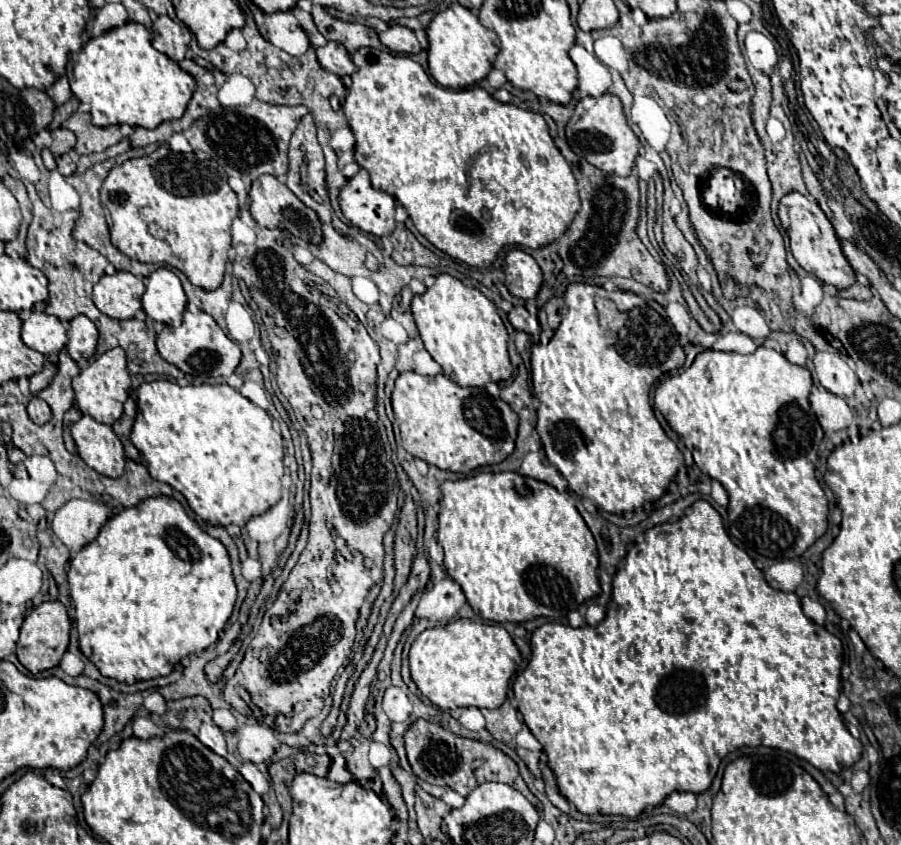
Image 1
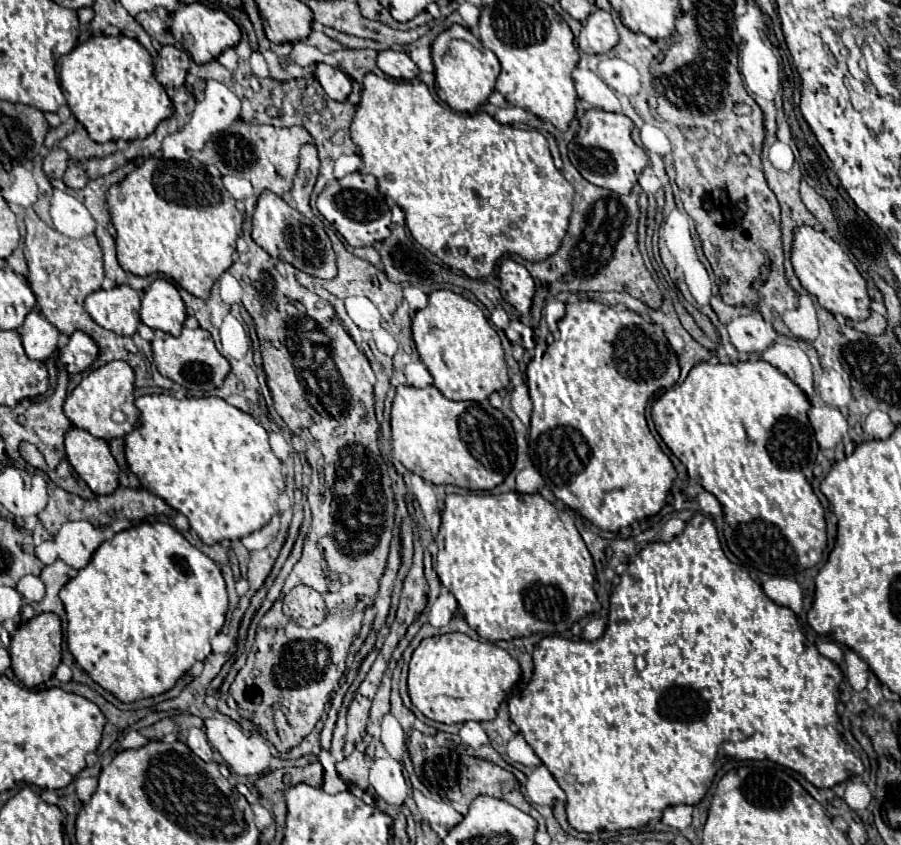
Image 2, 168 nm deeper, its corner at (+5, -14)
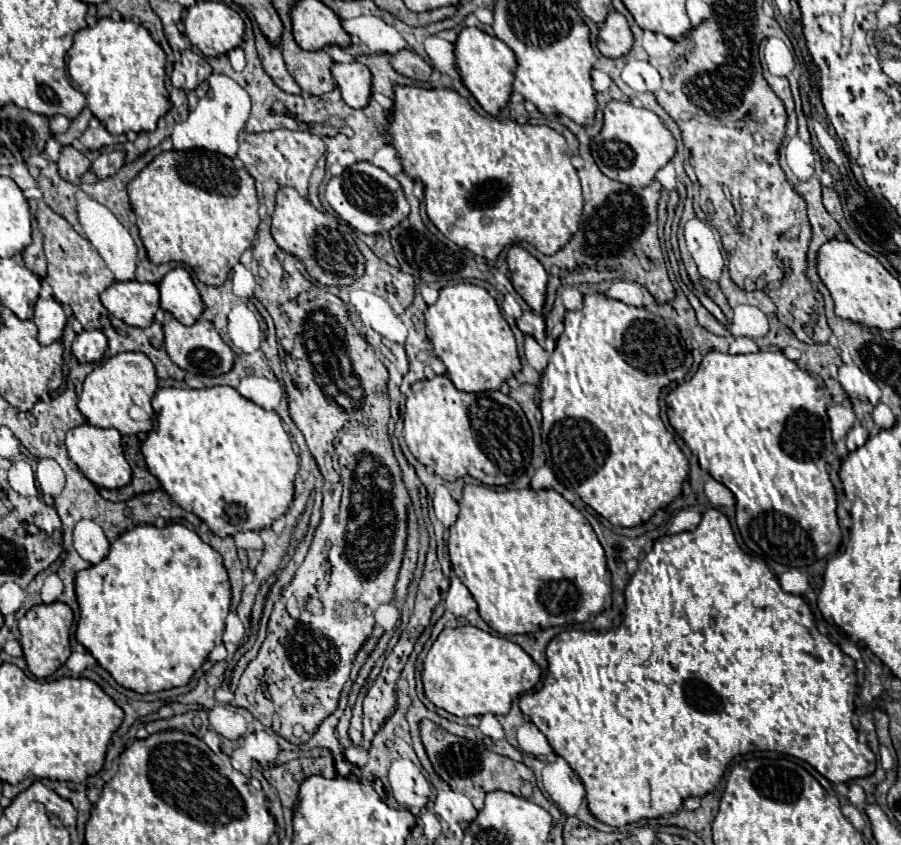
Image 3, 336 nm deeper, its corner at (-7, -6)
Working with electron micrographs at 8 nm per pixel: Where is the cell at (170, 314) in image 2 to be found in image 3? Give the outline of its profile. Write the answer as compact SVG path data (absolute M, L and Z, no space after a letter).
M184 267L168 271L168 275L158 283L160 307L172 313L182 325L194 325L204 311L204 303L198 289Z

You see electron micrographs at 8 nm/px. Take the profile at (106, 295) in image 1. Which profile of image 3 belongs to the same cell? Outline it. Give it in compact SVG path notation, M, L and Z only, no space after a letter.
M112 283L102 291L100 299L116 319L132 327L148 327L154 321L154 313L160 309L158 287L154 283Z

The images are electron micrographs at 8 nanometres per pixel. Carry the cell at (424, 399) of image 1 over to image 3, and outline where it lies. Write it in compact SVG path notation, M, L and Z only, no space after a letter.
M446 375L422 379L410 387L403 423L410 453L444 481L470 475L484 485L508 485L530 465L532 431L528 419L520 405L500 391L462 393Z

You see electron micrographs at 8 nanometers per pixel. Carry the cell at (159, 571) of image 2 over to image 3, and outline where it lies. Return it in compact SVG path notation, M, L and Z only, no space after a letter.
M166 523L164 527L136 525L132 531L122 533L100 563L76 575L76 597L80 609L78 643L90 651L118 685L136 693L186 685L214 645L222 641L224 621L232 605L230 579L220 553L180 523Z

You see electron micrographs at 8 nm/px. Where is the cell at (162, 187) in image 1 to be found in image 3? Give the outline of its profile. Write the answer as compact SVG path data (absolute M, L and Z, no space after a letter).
M162 151L154 157L152 163L148 163L148 167L144 167L144 171L140 171L128 183L128 197L132 211L136 213L136 225L148 259L154 265L168 261L184 263L196 273L202 283L214 287L226 281L228 273L240 261L242 253L250 249L260 225L254 179L244 167L238 167L232 159L214 151Z

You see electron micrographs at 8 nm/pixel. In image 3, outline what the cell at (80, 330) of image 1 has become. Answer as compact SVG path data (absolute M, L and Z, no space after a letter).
M82 331L72 343L72 353L80 363L96 363L106 351L106 337L102 331Z

